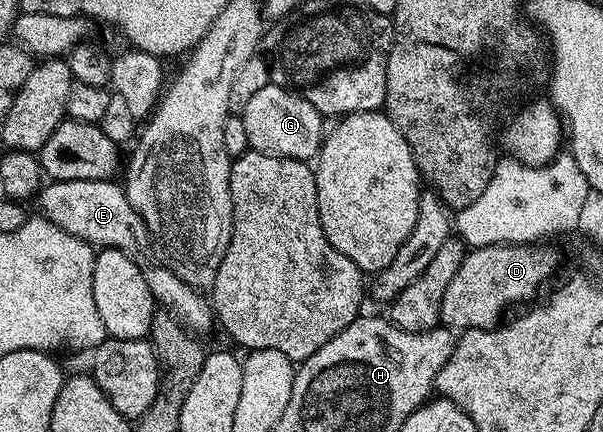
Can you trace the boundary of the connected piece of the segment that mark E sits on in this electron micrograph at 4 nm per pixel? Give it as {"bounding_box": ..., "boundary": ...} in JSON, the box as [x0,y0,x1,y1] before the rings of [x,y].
{"bounding_box":[37,180,217,336],"boundary":[[[115,180],[48,181],[37,195],[38,213],[57,224],[57,228],[69,232],[69,236],[77,236],[91,246],[125,252],[125,256],[129,256],[129,260],[141,268],[145,284],[149,284],[149,292],[153,292],[156,303],[166,313],[172,314],[186,330],[196,336],[204,336],[210,332],[211,325],[214,327],[217,322],[210,301],[204,295],[202,298],[199,295],[202,293],[196,287],[185,284],[170,265],[162,261],[159,263],[154,258],[156,247],[145,220],[141,220],[137,208],[129,204],[126,189],[117,183]]]}

